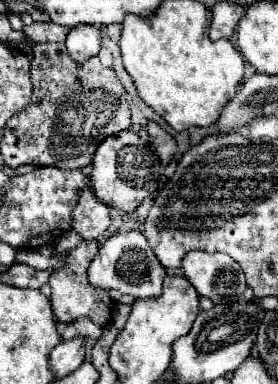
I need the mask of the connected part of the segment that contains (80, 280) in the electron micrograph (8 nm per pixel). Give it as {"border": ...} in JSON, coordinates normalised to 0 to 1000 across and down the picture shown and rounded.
{"border":[[[295,628],[273,648],[259,648],[237,664],[237,695],[180,711],[180,732],[173,732],[187,747],[180,794],[187,794],[194,826],[216,841],[259,841],[266,831],[317,826],[345,846],[381,852],[403,836],[410,784],[388,773],[388,763],[374,753],[353,753],[353,747],[324,742],[324,732],[317,732],[317,695],[324,695],[324,680],[338,674],[345,654],[353,654],[353,628]]]}

